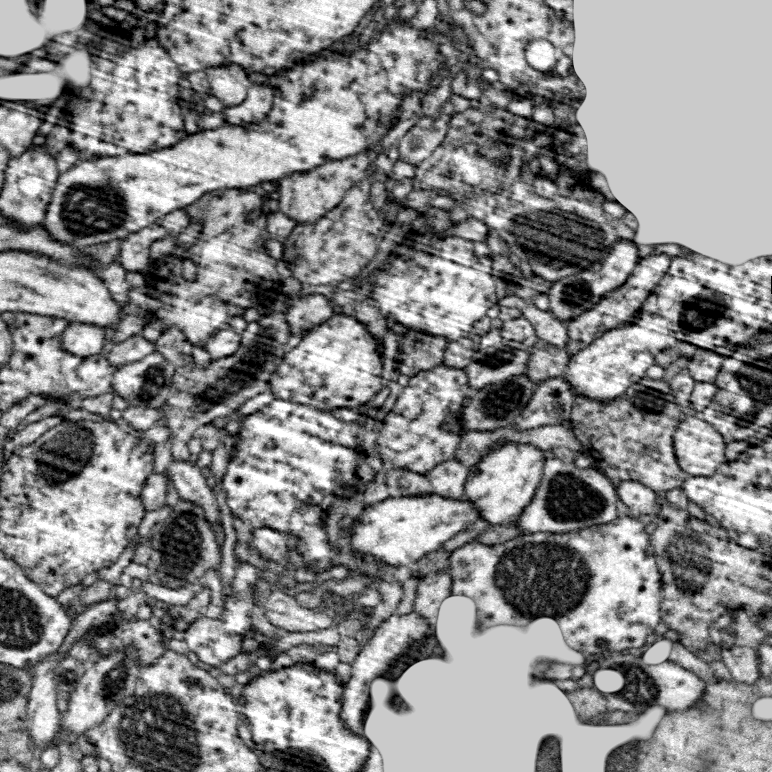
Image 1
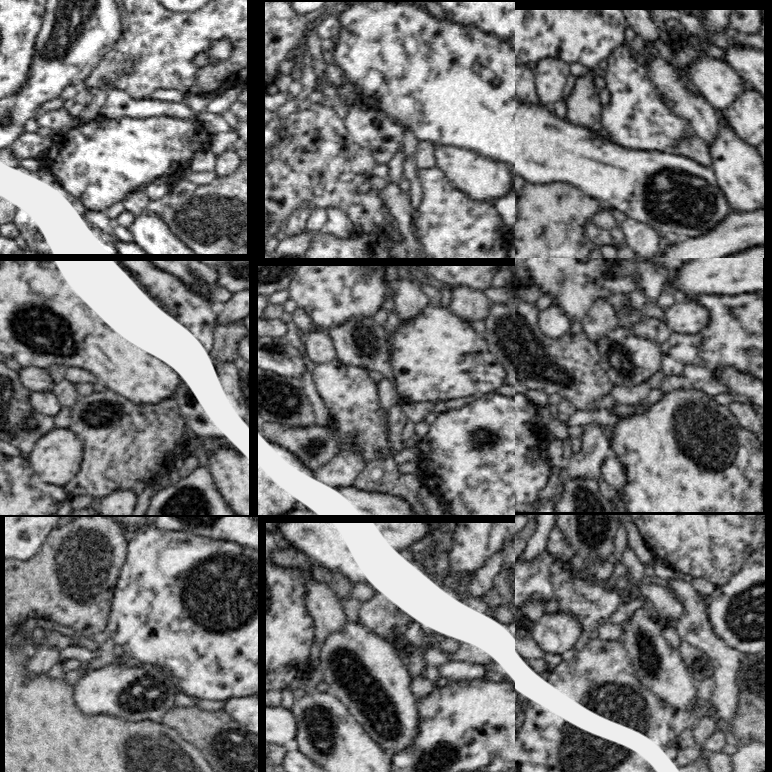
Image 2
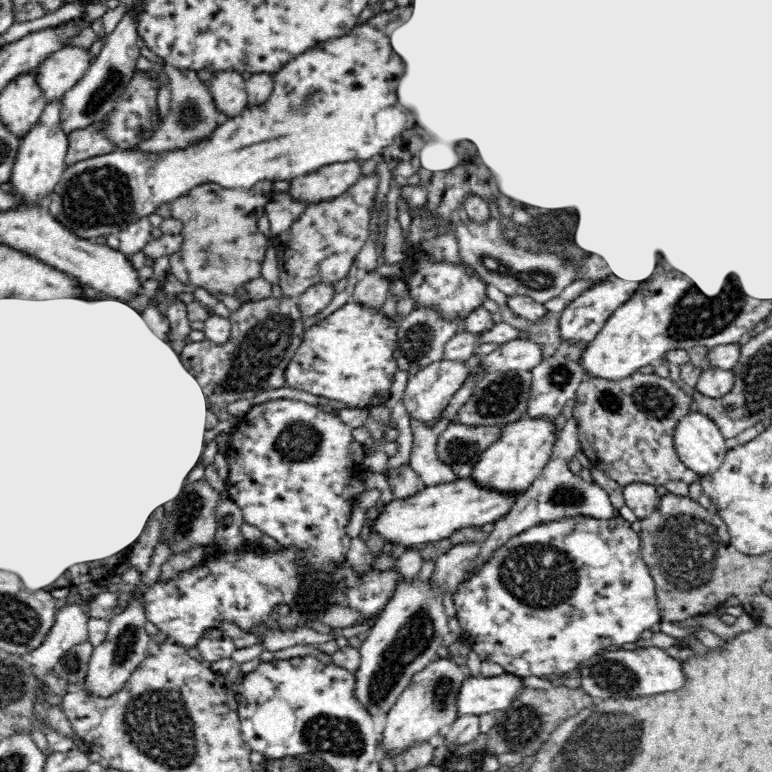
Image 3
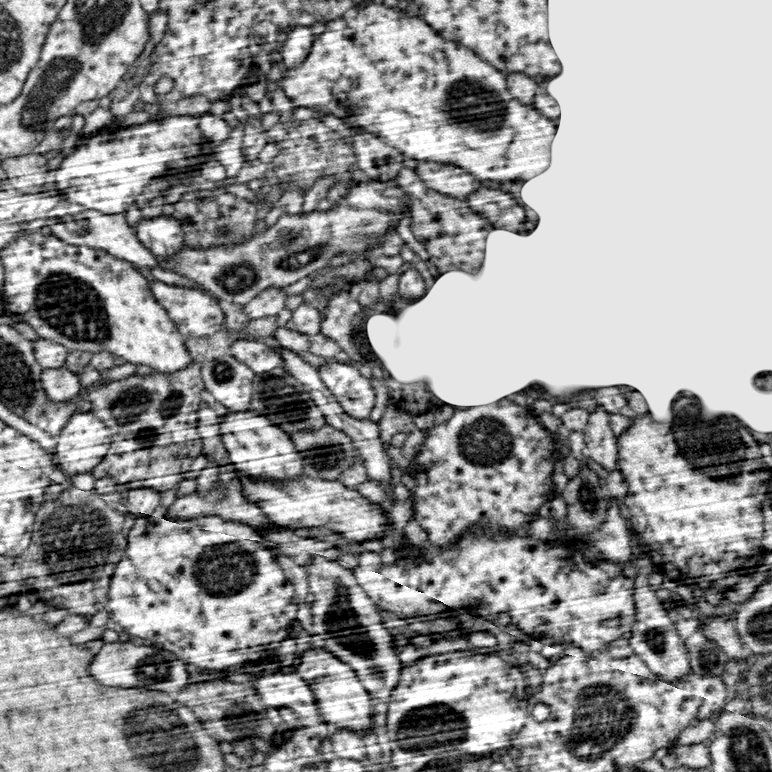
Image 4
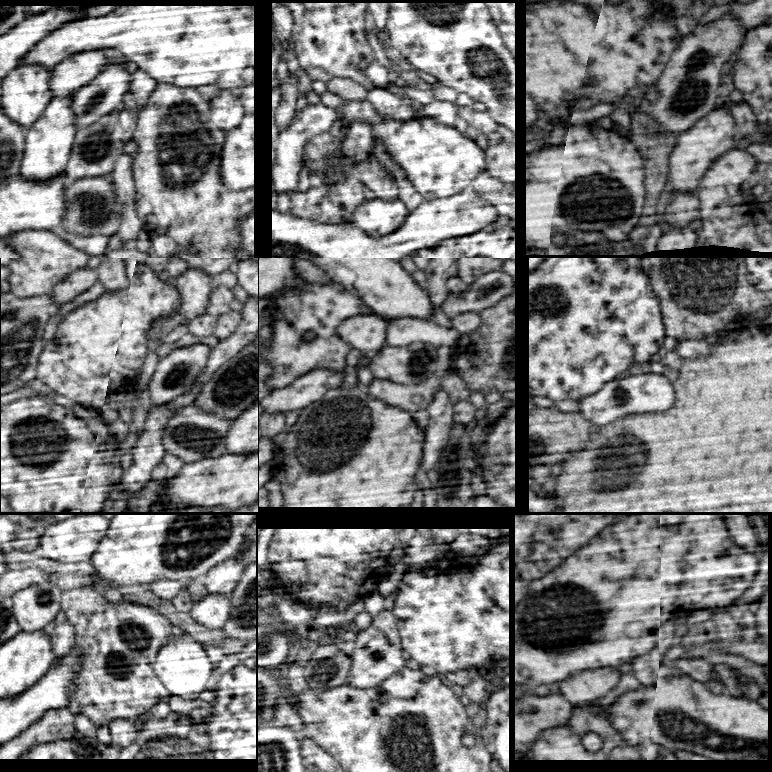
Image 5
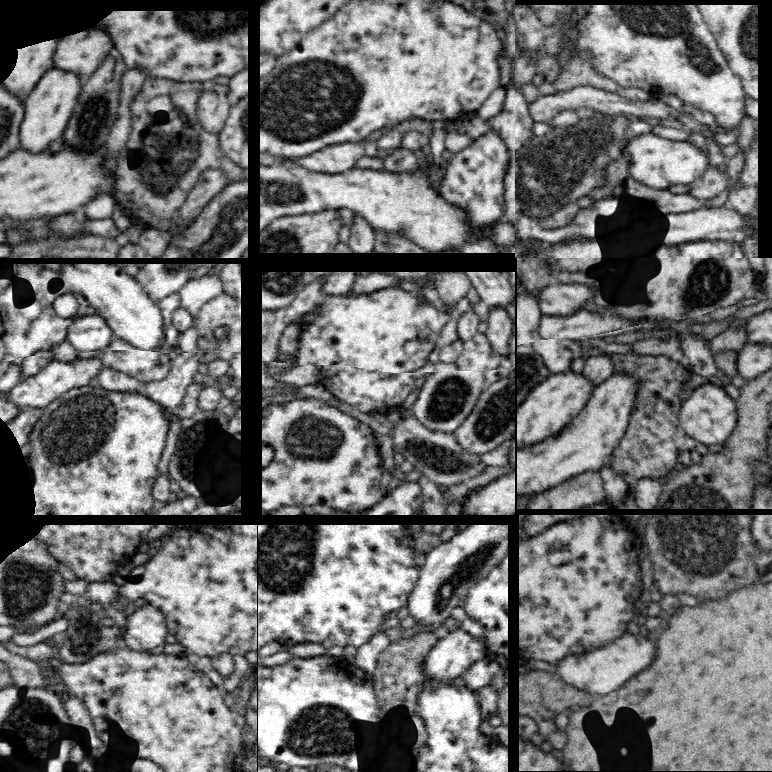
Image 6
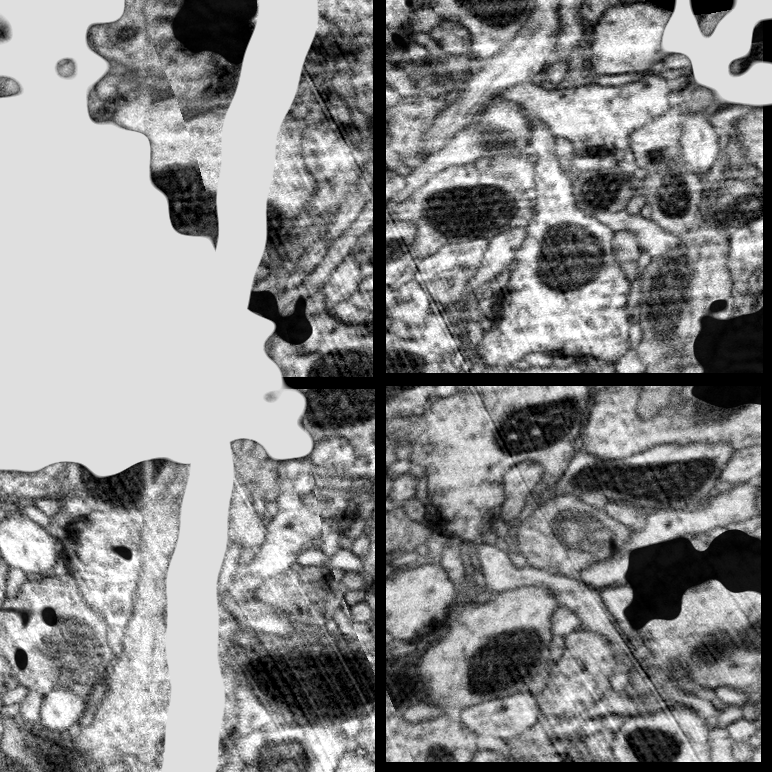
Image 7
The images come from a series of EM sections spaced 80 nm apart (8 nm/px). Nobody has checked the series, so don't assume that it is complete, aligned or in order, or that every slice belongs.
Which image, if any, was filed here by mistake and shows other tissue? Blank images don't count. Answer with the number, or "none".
7

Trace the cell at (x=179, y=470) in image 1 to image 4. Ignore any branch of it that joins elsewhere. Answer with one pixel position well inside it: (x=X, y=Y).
(x=600, y=443)

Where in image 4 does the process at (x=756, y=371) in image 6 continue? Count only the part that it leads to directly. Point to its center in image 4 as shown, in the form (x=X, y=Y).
(x=62, y=385)

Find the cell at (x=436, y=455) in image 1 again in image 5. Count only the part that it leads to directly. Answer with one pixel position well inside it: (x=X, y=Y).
(x=176, y=374)

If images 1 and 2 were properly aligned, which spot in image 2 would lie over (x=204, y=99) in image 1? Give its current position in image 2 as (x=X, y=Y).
(x=573, y=92)

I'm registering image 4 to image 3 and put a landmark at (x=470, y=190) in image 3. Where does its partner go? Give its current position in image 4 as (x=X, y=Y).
(x=311, y=194)

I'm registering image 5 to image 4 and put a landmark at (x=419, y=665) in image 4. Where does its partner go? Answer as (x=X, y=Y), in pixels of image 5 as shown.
(x=612, y=141)

